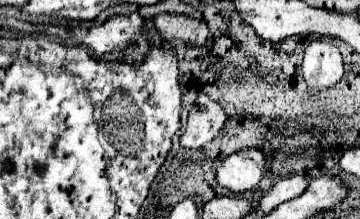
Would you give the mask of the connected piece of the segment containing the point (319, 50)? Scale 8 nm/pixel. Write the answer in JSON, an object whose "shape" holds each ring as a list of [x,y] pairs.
{"shape":[[[316,39],[304,51],[302,75],[308,89],[328,89],[344,75],[342,55],[336,45]]]}

